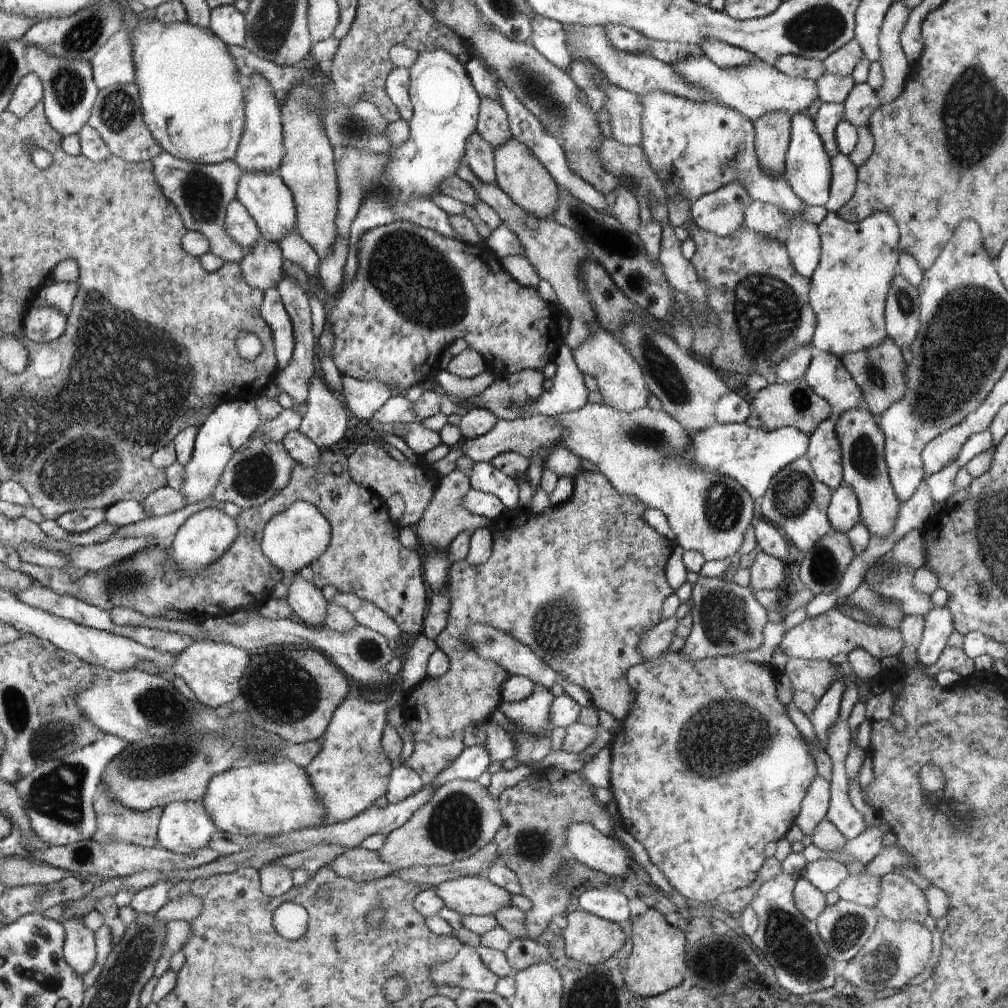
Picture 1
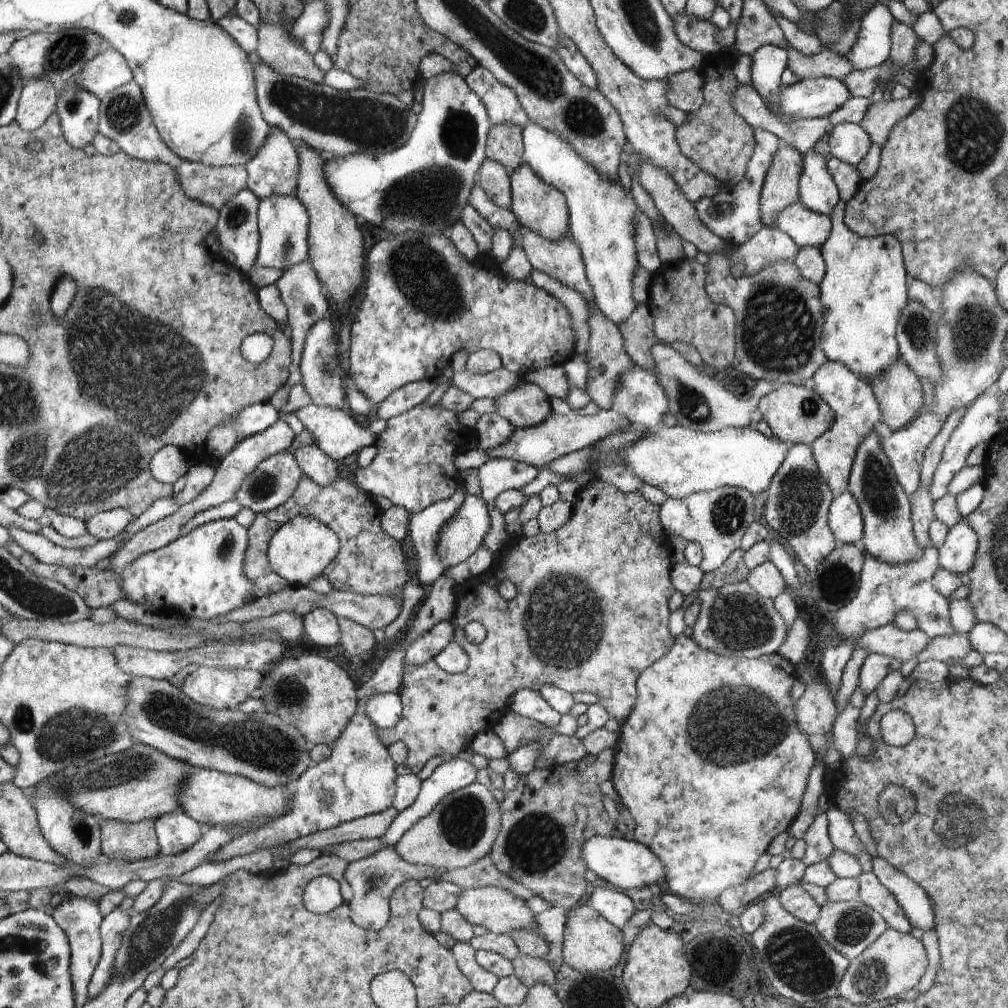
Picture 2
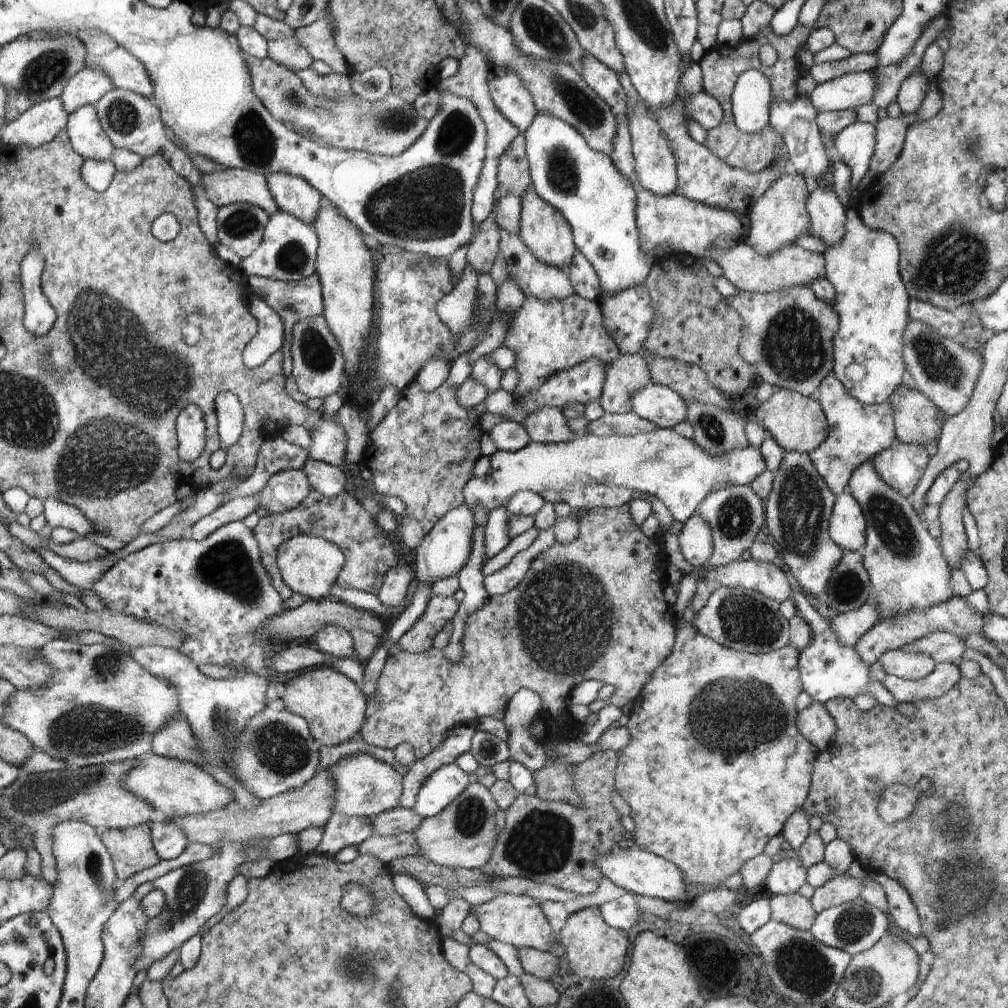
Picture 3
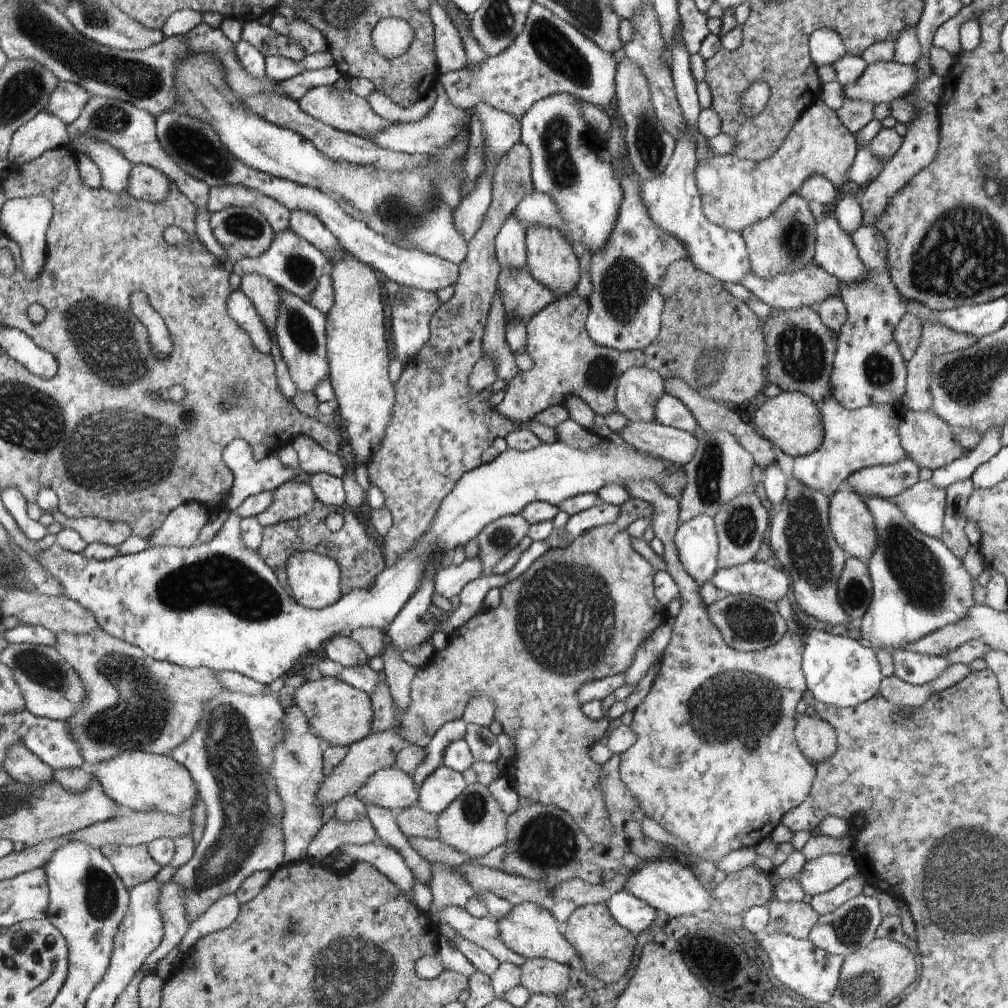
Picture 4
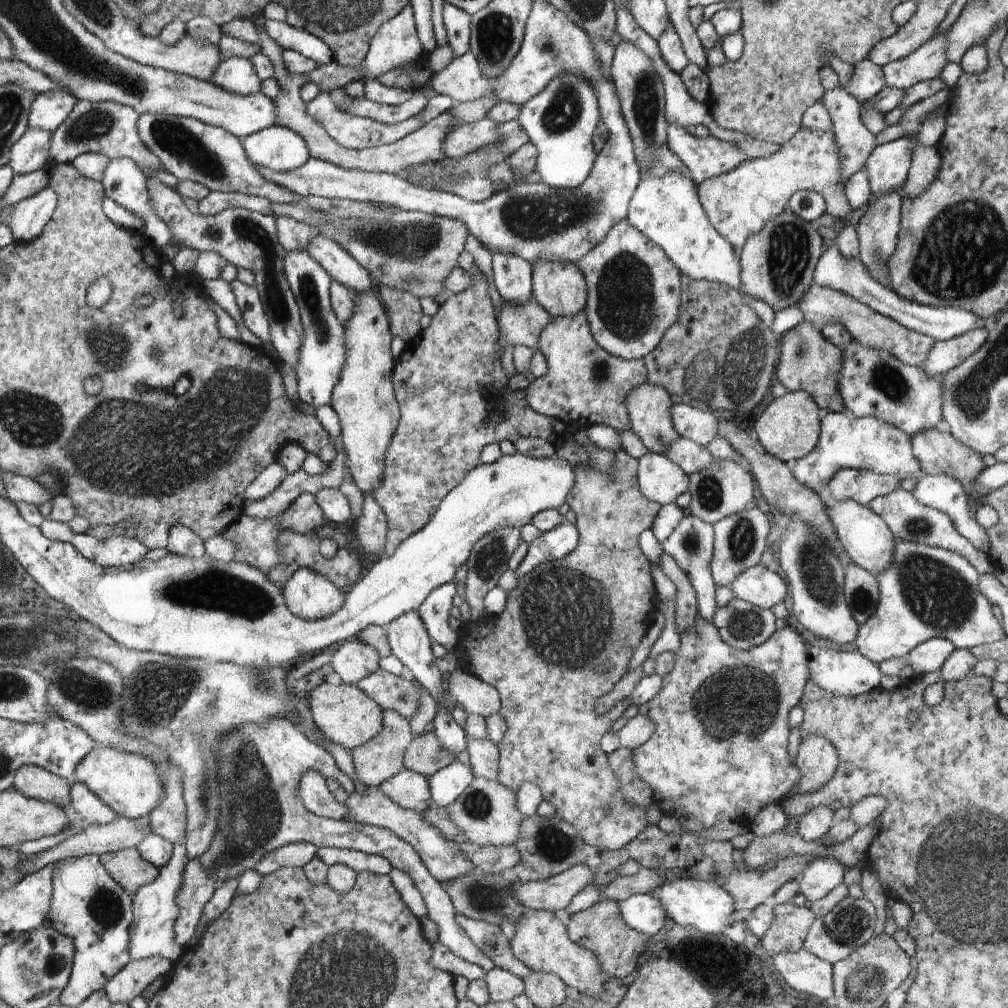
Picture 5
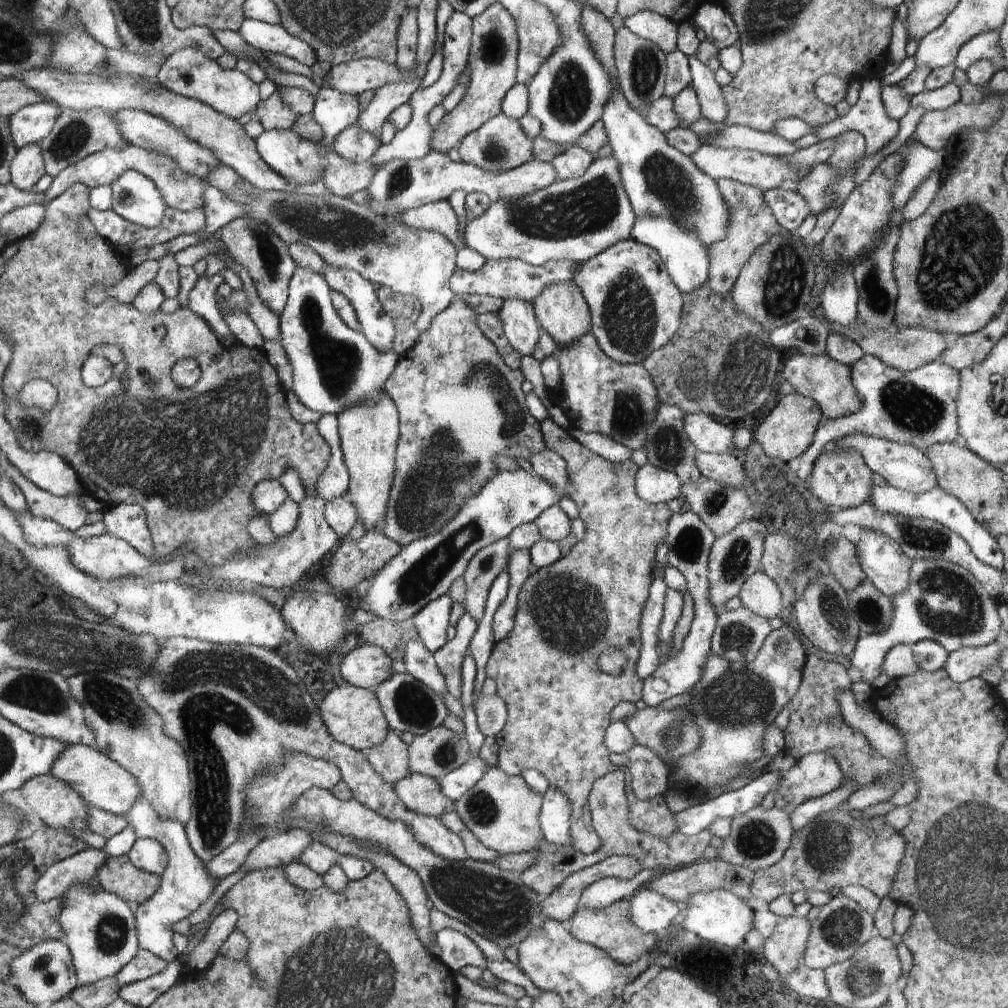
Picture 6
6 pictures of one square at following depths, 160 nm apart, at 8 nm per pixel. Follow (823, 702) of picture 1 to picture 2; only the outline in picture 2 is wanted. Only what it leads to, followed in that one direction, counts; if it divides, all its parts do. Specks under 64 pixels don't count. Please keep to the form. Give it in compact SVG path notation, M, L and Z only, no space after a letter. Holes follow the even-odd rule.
M926 550L922 558L906 564L890 566L888 562L880 562L863 552L864 562L860 572L860 586L856 590L856 596L836 614L826 615L826 620L834 624L834 644L824 648L818 656L817 665L820 667L822 680L829 688L829 693L834 696L841 684L844 668L854 652L852 638L858 638L866 630L872 630L892 623L894 616L902 610L908 610L914 614L918 629L922 630L928 638L939 635L957 634L952 628L949 616L949 601L934 589L932 576L936 570L940 570L938 556L931 550Z

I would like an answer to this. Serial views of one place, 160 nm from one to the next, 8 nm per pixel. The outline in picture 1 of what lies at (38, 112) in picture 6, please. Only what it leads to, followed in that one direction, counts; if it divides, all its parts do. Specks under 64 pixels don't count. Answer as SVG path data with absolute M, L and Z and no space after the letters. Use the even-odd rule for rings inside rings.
M122 30L113 34L89 60L93 79L99 90L110 85L134 83L131 33Z

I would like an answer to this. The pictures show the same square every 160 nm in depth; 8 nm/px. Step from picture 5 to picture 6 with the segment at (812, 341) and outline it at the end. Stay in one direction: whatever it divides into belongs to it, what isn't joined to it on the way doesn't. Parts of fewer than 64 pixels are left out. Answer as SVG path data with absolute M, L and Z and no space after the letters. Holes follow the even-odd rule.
M796 352L788 360L782 371L782 376L796 390L796 393L815 401L824 419L830 422L846 418L860 410L860 396L852 386L850 367L833 360L827 353L818 356L808 356Z

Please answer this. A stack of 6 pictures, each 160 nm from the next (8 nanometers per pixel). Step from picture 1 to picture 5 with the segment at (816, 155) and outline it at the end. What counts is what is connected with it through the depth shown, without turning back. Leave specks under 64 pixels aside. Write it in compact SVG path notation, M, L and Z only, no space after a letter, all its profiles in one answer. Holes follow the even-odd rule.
M836 244L824 248L813 278L813 282L816 282L818 286L838 290L838 292L866 304L874 312L900 322L905 328L930 336L934 341L951 340L970 332L970 330L984 330L986 328L986 319L976 316L974 312L966 312L960 308L925 306L900 298L893 289L882 286L880 280L872 278L872 274L868 274L868 270L860 258L844 258L838 252Z

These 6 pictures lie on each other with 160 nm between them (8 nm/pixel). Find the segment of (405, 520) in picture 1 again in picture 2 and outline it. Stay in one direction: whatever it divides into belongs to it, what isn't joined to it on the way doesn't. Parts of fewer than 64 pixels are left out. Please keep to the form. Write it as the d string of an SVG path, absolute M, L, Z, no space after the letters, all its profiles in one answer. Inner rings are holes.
M426 400L422 404L394 416L387 421L388 426L376 440L376 455L367 467L358 466L355 474L356 485L369 496L383 496L394 503L401 503L408 512L421 512L434 502L448 500L462 477L456 470L456 454L462 454L470 449L466 449L466 444L470 442L470 436L474 433L460 422L454 412L444 410L442 406L430 406Z

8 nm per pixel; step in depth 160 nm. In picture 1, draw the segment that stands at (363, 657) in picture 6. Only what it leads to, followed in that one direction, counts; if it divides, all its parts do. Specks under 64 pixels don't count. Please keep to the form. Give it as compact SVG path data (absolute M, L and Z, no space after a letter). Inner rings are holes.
M294 574L294 581L287 592L287 601L294 617L306 626L325 626L328 601L321 589Z

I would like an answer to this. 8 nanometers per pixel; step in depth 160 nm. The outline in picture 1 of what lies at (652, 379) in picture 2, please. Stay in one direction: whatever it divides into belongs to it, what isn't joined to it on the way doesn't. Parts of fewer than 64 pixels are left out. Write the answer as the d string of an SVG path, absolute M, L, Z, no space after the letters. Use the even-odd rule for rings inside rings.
M598 322L588 342L585 342L578 350L573 350L573 357L583 375L592 375L596 379L604 404L627 413L634 409L648 407L651 392L639 364L631 357L627 348L618 341L618 338L606 332Z

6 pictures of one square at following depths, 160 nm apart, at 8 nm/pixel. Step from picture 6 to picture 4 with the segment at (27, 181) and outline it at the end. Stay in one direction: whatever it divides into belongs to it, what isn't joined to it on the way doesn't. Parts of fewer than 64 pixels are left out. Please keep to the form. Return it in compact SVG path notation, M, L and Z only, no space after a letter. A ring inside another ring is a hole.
M42 110L30 122L20 126L12 136L7 160L22 166L40 158L46 150L71 144L66 124L56 115Z

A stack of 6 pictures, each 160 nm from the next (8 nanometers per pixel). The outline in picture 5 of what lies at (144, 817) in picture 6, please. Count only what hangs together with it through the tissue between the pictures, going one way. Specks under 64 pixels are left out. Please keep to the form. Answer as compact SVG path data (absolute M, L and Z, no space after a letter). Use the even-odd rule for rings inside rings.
M184 843L174 844L170 862L159 870L159 876L150 884L142 886L136 895L132 896L131 912L133 919L128 930L128 950L130 960L140 960L148 957L160 956L174 962L184 953L182 947L176 944L174 938L174 922L178 918L178 906L175 899L180 891L184 868L186 867L186 850Z

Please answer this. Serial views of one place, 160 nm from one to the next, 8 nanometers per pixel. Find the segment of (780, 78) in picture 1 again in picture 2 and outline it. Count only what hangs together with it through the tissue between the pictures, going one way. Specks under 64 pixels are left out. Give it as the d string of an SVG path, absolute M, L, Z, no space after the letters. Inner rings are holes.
M806 78L790 86L780 84L778 108L784 118L792 120L822 118L830 116L851 97L842 80Z

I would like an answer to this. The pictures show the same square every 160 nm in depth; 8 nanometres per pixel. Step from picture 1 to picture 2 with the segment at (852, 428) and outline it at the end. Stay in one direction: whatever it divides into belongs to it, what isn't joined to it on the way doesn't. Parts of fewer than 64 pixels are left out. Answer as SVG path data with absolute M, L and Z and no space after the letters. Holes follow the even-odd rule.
M874 430L870 432L872 434L868 434L864 442L860 442L854 454L848 482L848 491L856 500L863 517L863 538L859 545L868 556L880 562L888 562L890 566L914 562L924 556L926 549L920 548L914 538L910 496L905 494L902 486L897 482L876 432Z

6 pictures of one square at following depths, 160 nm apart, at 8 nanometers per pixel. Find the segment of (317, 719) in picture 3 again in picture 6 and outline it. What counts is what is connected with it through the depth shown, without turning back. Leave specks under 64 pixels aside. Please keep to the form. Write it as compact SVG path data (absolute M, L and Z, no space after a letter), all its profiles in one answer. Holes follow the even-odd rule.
M341 682L339 686L326 694L322 702L316 704L329 733L338 742L356 750L363 751L379 745L384 742L390 730L373 690L369 691Z

